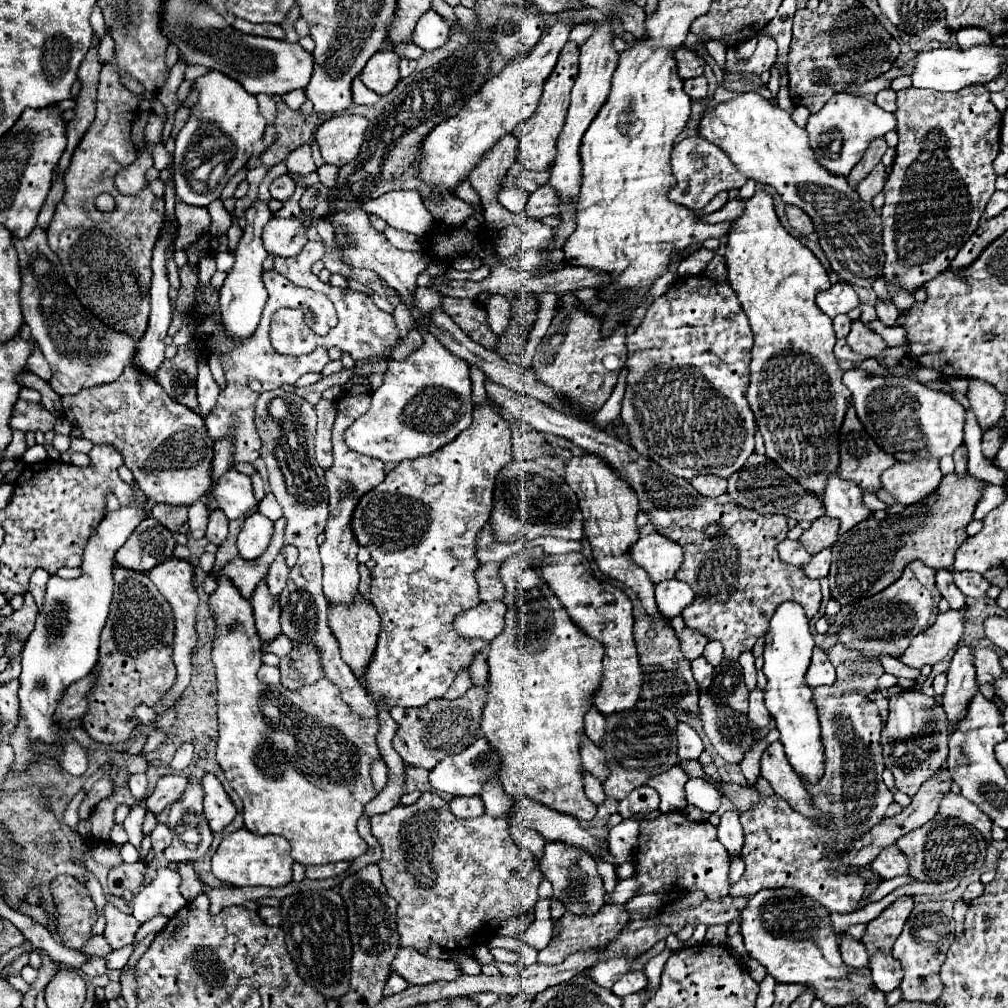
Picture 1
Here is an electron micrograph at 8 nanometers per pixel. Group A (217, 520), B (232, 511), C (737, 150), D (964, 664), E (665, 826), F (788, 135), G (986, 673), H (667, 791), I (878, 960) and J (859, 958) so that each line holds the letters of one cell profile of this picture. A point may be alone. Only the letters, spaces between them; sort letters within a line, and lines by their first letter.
A
B
C F
D
E
G
H
I
J

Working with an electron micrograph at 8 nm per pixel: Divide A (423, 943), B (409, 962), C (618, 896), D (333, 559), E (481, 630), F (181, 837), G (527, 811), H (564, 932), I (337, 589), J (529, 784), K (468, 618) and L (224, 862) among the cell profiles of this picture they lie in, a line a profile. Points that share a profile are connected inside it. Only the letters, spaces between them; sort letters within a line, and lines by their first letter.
A
B
C
D I
E K
F
G
H
J
L

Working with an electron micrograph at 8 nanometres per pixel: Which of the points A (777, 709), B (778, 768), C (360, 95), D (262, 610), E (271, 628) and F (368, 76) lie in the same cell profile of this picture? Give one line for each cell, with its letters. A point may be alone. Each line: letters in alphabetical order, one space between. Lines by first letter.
A
B
C
D E
F

